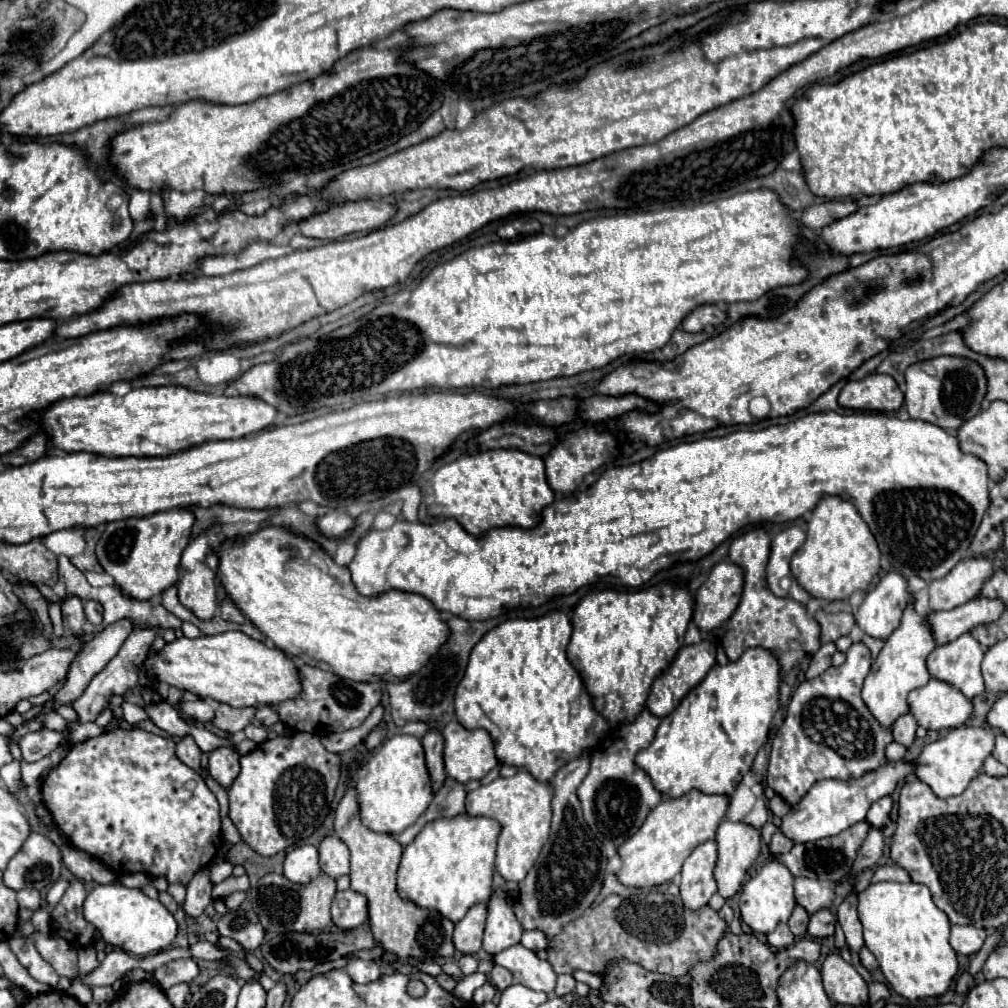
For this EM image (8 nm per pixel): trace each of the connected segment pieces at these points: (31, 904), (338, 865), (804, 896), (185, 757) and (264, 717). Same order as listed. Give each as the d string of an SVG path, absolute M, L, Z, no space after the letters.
M21 889L17 891L17 903L21 909L37 911L41 907L41 895L37 889Z
M325 837L319 845L321 871L331 879L339 879L349 873L349 849L339 837Z
M797 877L793 887L795 887L795 901L801 907L805 907L807 913L815 913L817 909L829 907L835 897L835 885L831 881Z
M191 737L179 739L177 745L175 745L175 753L177 753L177 757L179 757L187 767L199 771L199 765L201 765L201 751L197 749L197 745L195 745L195 741L193 741Z
M263 705L263 707L259 707L259 709L257 709L255 719L257 719L259 723L263 723L265 727L271 727L273 723L277 723L277 721L279 721L279 715L277 715L269 705Z

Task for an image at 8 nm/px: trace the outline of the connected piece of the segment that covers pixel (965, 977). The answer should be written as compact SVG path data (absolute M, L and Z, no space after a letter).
M961 973L955 981L955 993L959 995L965 995L969 989L973 987L973 977L969 973Z

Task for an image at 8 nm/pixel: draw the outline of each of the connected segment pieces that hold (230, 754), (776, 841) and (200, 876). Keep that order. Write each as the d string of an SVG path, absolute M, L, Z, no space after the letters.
M215 749L209 755L209 775L223 789L229 789L239 775L239 753L233 749Z
M777 831L777 833L771 837L769 853L771 853L771 855L781 855L781 853L787 853L791 847L793 847L793 841L789 841L787 837L781 837L781 833Z
M209 869L197 871L195 877L187 885L187 897L185 897L185 903L183 903L185 915L199 917L205 911L205 907L213 901L211 889L213 889L213 883L209 879Z

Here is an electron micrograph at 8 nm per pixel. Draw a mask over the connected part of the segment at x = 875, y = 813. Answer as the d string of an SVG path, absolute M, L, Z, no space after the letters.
M881 797L879 801L875 801L869 811L867 811L867 823L881 829L889 823L889 813L891 813L891 807L893 807L893 801L891 797Z

